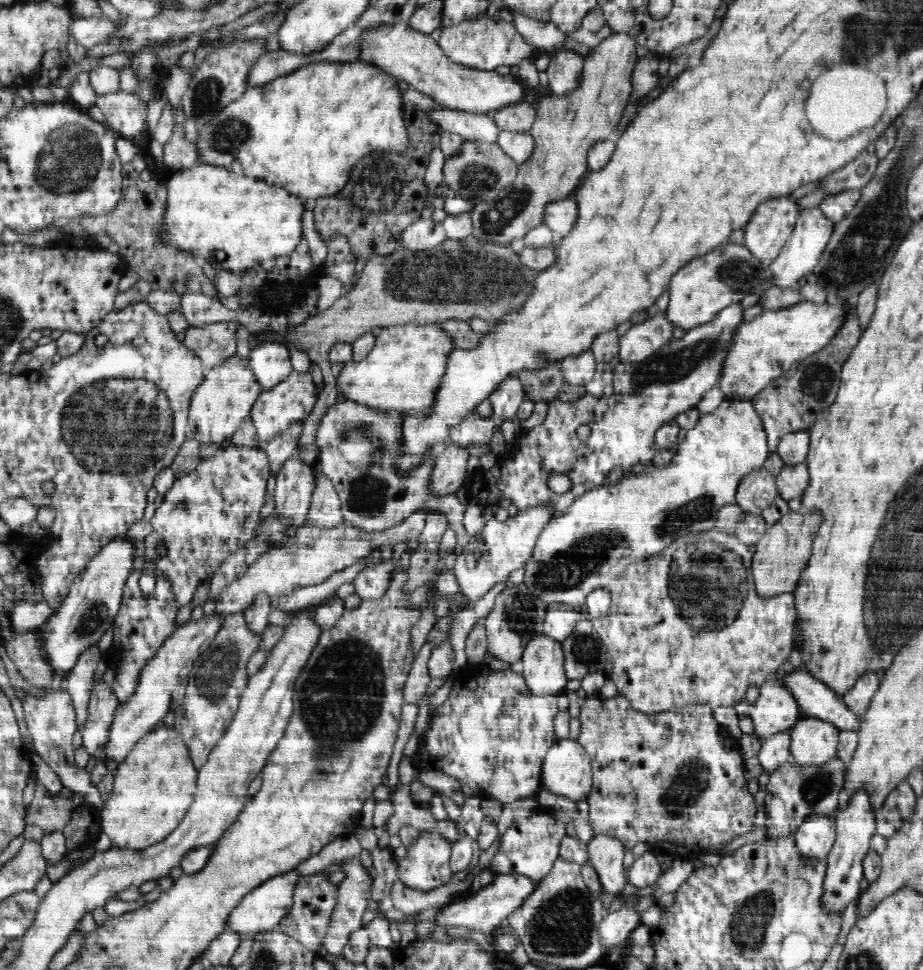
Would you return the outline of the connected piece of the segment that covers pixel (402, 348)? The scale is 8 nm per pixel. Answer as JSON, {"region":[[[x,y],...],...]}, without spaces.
{"region":[[[407,323],[383,328],[366,356],[341,363],[342,369],[335,378],[338,398],[386,415],[404,410],[424,412],[438,388],[444,360],[452,346],[450,337],[432,323],[425,326]]]}

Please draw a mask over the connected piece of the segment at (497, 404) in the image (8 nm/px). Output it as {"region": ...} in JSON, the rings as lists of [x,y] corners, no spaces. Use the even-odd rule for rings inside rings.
{"region":[[[512,377],[505,380],[499,389],[489,396],[492,404],[493,415],[501,419],[513,420],[516,417],[520,405],[525,400],[524,387],[519,379]]]}

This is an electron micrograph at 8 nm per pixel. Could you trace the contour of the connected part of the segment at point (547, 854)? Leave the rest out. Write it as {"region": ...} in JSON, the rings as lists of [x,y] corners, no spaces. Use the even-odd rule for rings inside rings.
{"region":[[[539,809],[532,816],[517,817],[504,834],[500,836],[500,844],[498,844],[498,852],[492,856],[489,864],[490,870],[498,875],[520,875],[528,878],[530,883],[538,884],[554,866],[555,860],[560,857],[560,847],[563,840],[568,836],[568,826],[574,826],[574,816],[569,816],[562,810]]]}

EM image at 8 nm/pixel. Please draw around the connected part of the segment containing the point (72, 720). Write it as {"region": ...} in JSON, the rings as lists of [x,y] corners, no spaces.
{"region":[[[57,685],[53,686],[54,694],[48,693],[38,696],[38,694],[28,694],[20,700],[24,711],[24,720],[30,740],[36,751],[54,769],[57,770],[62,780],[65,791],[80,793],[86,796],[88,803],[101,810],[103,808],[100,792],[93,786],[90,774],[85,769],[79,769],[74,761],[74,734],[77,731],[78,713],[72,701],[72,696],[68,690],[61,690]]]}

